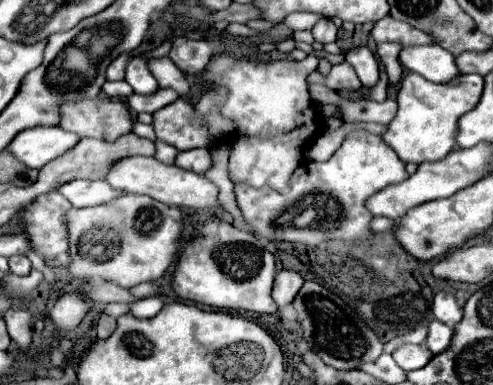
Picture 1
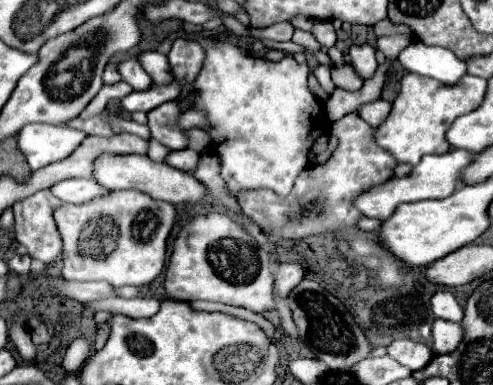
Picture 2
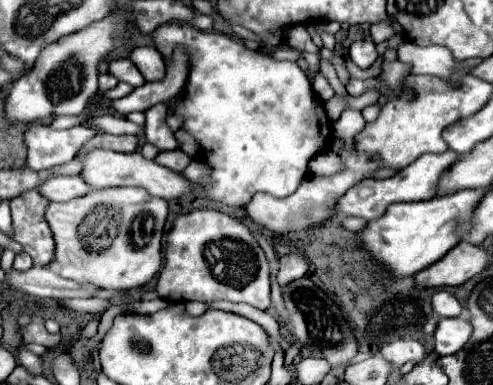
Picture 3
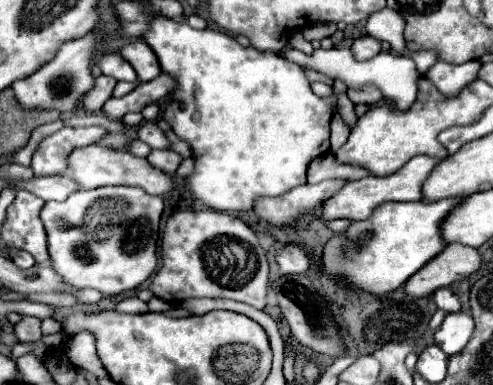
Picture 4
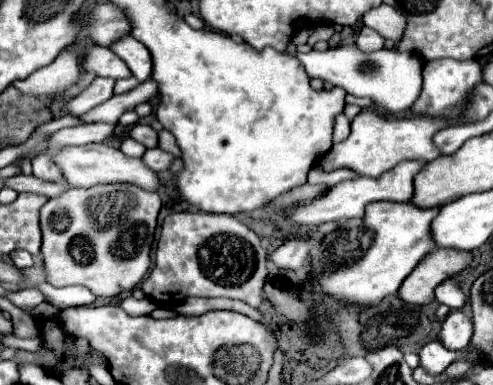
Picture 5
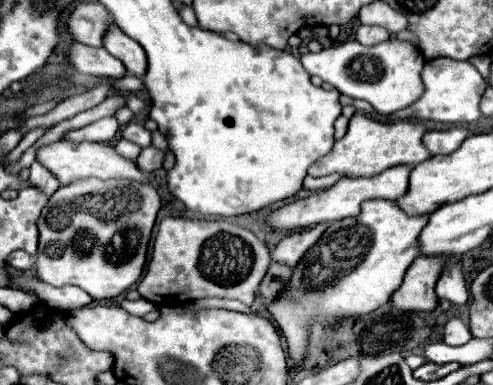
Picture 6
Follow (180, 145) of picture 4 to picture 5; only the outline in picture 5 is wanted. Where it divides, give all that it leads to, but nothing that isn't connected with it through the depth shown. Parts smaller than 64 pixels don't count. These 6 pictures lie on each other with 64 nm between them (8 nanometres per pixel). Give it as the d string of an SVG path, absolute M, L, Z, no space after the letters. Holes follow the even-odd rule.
M162 129L158 132L158 147L162 150L173 154L175 157L180 158L182 155L181 150L178 148L175 138L171 132Z

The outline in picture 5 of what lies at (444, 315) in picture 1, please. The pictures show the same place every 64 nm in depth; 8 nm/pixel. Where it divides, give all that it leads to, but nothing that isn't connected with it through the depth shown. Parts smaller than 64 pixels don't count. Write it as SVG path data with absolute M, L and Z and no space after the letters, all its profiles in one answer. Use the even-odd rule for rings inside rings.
M456 276L446 278L446 280L436 288L436 300L438 300L440 304L450 306L452 310L458 310L458 308L462 308L462 306L466 304L466 296L464 296L464 292L462 292L460 282L456 280Z

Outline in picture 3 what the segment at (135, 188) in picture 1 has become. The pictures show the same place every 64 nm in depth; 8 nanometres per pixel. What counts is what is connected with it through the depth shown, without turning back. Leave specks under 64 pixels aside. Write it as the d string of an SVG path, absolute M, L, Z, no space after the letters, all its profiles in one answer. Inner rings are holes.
M90 150L82 156L82 172L80 172L82 180L90 186L90 188L110 188L110 186L138 186L144 188L150 196L158 196L164 200L172 200L172 198L180 198L182 194L190 192L190 182L182 176L176 174L160 164L156 164L154 160L146 160L140 152L132 152L132 154L120 154L120 152L112 152L112 150Z

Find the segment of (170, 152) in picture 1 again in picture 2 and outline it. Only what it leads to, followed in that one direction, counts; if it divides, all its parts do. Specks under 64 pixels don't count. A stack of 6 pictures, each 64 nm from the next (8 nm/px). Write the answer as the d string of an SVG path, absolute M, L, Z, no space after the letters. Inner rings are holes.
M148 140L148 156L154 160L154 162L164 162L164 156L168 154L170 150L166 146L162 146L160 142L156 140Z

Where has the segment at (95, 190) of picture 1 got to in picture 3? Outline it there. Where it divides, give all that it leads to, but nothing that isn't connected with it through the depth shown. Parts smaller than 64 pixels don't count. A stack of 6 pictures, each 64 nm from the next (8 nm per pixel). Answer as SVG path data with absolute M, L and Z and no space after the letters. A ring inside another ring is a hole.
M50 176L36 190L52 202L66 202L76 196L82 196L84 192L90 192L88 184L84 184L80 176Z

